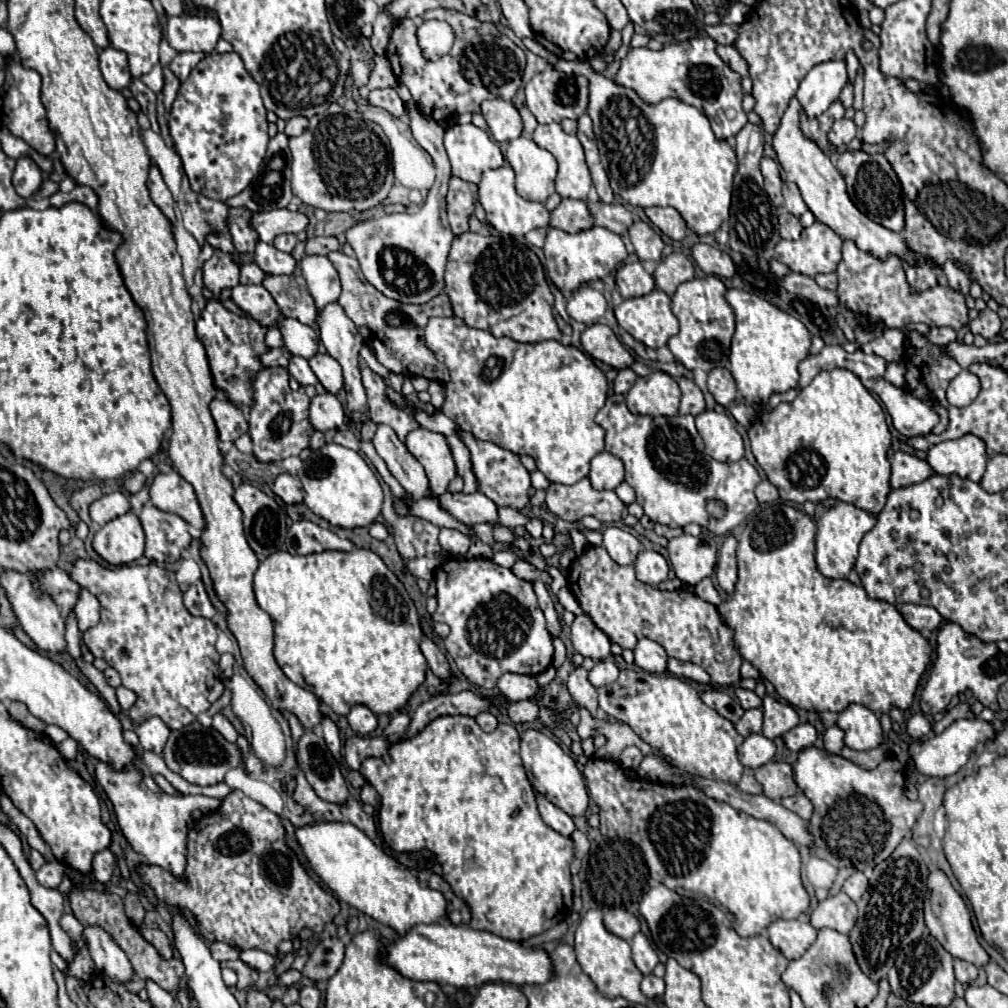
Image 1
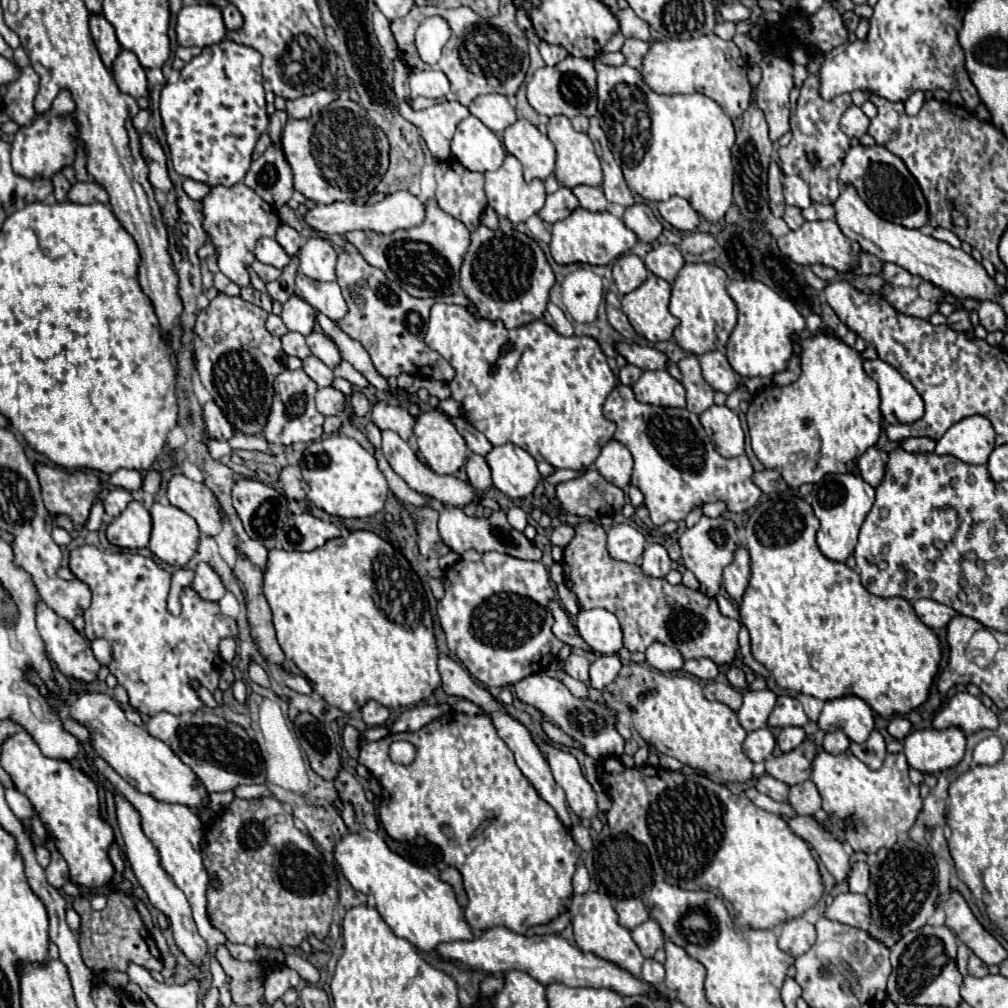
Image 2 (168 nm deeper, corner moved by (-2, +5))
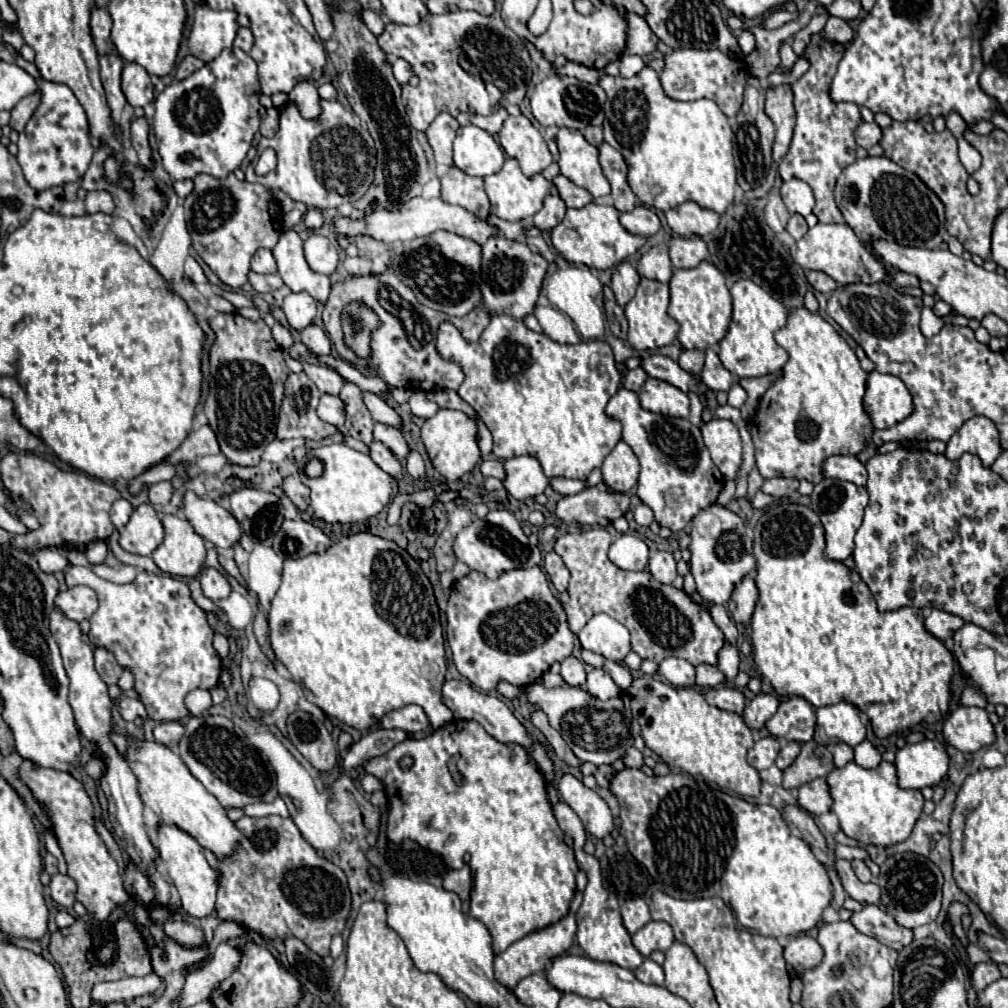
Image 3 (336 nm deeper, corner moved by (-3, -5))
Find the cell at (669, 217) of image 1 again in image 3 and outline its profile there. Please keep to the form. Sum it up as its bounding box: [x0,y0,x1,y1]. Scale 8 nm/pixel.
[665,200,721,236]

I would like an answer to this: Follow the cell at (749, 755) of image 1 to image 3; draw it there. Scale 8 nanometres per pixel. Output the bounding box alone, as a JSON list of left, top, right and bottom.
[747,736,781,772]

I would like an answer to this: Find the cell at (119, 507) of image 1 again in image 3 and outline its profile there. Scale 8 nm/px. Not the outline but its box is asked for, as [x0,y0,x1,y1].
[111,498,133,530]

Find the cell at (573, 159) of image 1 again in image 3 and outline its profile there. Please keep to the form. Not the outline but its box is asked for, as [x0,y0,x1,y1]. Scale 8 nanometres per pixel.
[557,128,611,198]

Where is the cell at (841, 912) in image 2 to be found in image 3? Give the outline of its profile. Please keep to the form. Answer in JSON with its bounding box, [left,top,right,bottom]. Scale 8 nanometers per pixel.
[851,906,913,950]

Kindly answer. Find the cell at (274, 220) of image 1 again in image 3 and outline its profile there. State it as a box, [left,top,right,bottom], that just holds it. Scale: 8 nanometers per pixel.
[333,198,499,244]

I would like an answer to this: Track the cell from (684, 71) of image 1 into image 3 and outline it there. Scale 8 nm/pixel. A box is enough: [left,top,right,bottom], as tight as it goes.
[659,48,749,118]

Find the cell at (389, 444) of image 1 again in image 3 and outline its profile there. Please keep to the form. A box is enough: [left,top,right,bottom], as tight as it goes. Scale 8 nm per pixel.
[367,442,401,478]

